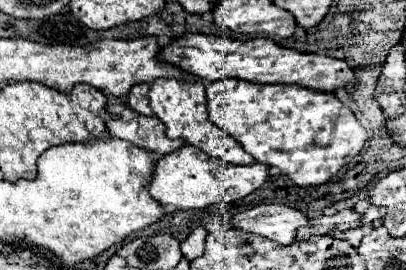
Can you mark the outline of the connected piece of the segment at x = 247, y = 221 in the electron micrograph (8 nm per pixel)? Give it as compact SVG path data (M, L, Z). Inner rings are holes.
M259 204L237 212L227 220L227 224L235 230L259 234L279 244L291 244L295 240L297 228L307 222L309 220L301 210L287 208L283 204Z

